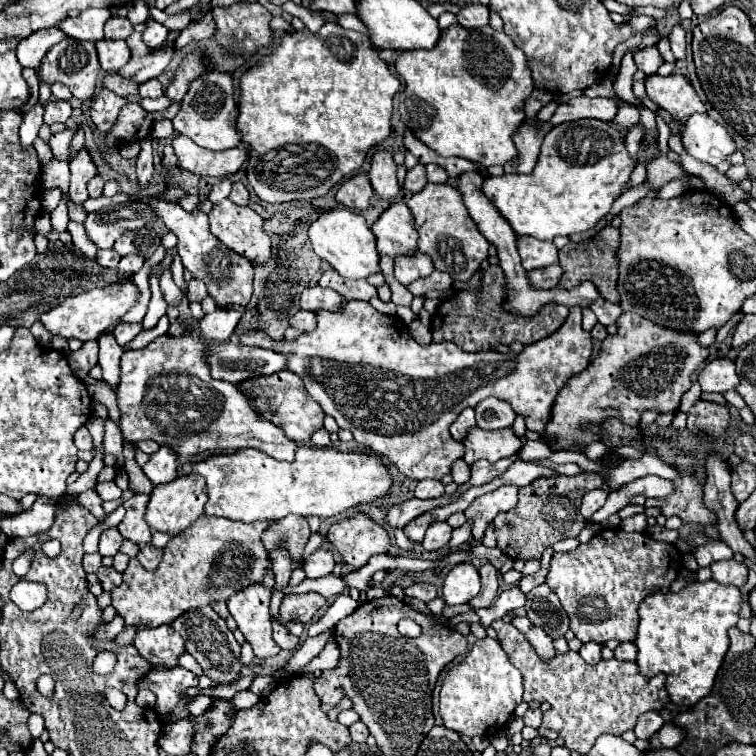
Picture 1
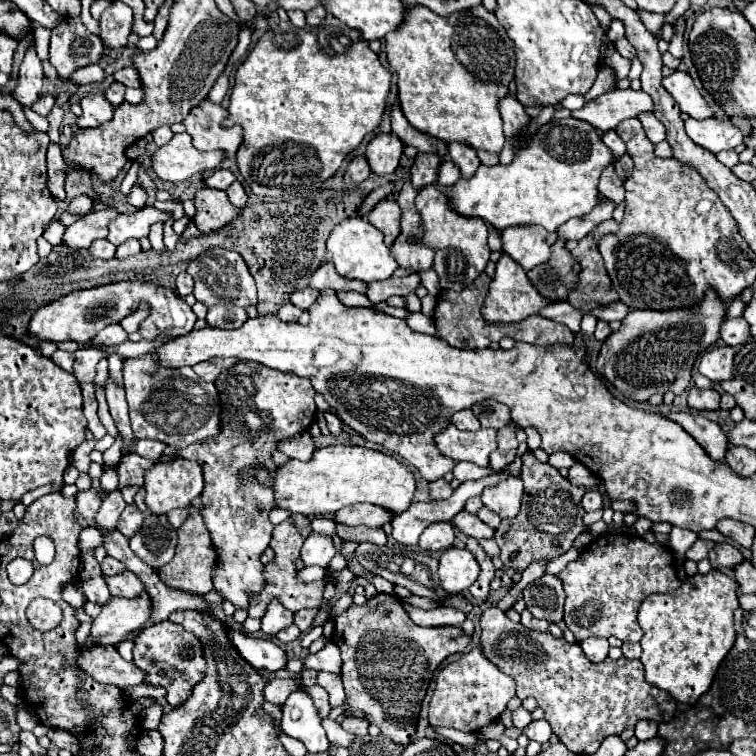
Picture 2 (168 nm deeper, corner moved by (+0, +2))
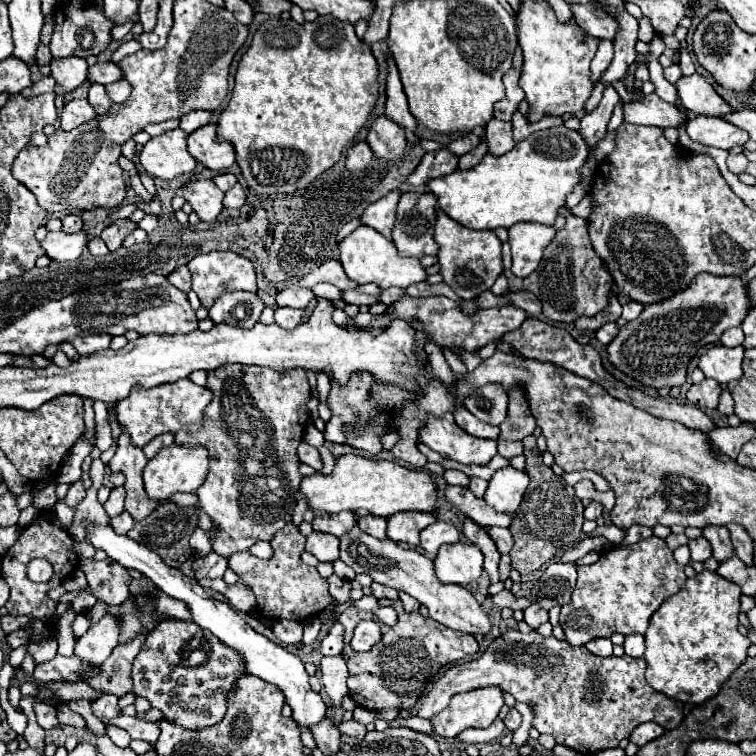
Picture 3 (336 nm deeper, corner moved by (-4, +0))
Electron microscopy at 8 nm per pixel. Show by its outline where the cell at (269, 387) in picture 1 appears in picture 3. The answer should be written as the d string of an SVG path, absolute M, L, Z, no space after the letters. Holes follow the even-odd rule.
M224 365L222 369L214 369L208 373L208 381L206 381L206 387L212 391L212 403L206 407L204 415L202 415L202 427L200 425L182 425L176 433L176 443L180 445L204 445L210 453L210 471L206 475L206 481L198 487L196 495L198 495L198 501L200 501L200 507L212 517L216 529L210 533L212 537L212 547L218 555L224 555L224 557L230 557L234 555L236 551L248 551L256 541L272 541L274 533L280 531L284 525L292 523L292 509L300 497L300 481L302 481L302 473L298 471L300 467L300 459L296 455L296 447L300 445L302 441L302 435L304 435L304 429L306 429L306 423L310 421L310 415L308 415L308 407L306 403L310 401L310 385L308 385L308 375L304 369L290 369L290 371L284 371L284 373L278 373L274 369L266 369L266 367L252 367L252 365Z

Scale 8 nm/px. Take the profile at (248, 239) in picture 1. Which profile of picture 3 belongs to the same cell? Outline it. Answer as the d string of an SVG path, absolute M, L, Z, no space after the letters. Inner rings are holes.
M198 179L198 181L186 183L182 187L182 197L192 205L192 209L206 223L212 223L224 209L222 205L224 193L210 179Z

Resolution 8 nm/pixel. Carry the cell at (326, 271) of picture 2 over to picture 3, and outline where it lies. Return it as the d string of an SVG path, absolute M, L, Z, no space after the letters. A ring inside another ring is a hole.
M334 259L324 261L320 267L312 269L308 275L304 275L304 277L298 281L298 285L310 289L312 285L322 283L322 281L332 283L332 285L336 285L338 289L354 289L354 287L358 285L356 281L352 281L352 279L346 275L342 263L340 263L340 261L334 261Z

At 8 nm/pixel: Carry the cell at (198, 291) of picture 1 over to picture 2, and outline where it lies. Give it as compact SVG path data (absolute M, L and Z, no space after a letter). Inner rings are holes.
M180 273L180 275L176 277L176 287L178 287L178 293L180 293L182 297L186 297L188 293L194 291L192 281L194 281L194 279L192 279L188 273Z

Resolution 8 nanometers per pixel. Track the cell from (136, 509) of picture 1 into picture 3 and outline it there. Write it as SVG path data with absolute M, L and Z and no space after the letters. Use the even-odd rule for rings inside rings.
M122 511L118 517L110 519L110 527L118 533L118 535L126 535L126 531L130 531L134 527L134 519L130 517L130 513Z

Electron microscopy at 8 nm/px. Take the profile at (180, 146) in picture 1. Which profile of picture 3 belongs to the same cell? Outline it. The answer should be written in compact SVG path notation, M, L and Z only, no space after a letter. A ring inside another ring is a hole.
M180 127L152 137L140 151L140 165L146 173L166 181L182 173L190 173L196 161L186 149L186 139L188 133Z

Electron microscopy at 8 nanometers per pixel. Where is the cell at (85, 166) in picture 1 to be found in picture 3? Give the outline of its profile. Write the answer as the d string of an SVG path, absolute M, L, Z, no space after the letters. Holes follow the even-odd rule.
M78 215L62 217L62 231L64 233L78 233L82 229L82 219Z

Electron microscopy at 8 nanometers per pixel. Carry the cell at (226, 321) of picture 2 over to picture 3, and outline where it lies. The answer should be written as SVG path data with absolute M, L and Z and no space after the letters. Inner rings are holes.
M248 291L222 293L210 307L210 319L214 323L252 327L260 321L264 307L266 307L264 301L256 293Z

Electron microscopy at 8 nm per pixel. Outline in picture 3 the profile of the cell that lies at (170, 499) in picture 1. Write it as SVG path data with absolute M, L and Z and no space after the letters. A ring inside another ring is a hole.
M176 445L160 449L156 457L152 457L144 467L144 487L150 499L156 501L168 501L170 495L182 491L182 493L194 493L208 473L208 451L202 445Z

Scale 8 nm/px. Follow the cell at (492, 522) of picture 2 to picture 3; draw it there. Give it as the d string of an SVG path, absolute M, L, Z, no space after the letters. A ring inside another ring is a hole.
M448 485L446 499L452 501L466 517L474 519L476 523L480 523L484 527L492 527L492 525L508 527L512 523L512 515L498 513L484 499L478 499L468 487L452 487L452 485Z

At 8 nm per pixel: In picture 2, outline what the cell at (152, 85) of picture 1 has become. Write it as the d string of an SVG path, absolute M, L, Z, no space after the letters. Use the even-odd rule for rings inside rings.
M126 67L126 69L118 69L114 73L114 79L124 83L126 87L136 87L136 89L142 89L142 81L140 81L140 75L134 67Z

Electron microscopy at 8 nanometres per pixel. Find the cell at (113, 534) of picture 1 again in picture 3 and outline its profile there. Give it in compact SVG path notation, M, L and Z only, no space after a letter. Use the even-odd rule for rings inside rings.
M114 487L110 491L110 497L104 503L104 509L106 509L108 517L116 517L118 513L124 511L124 487Z

